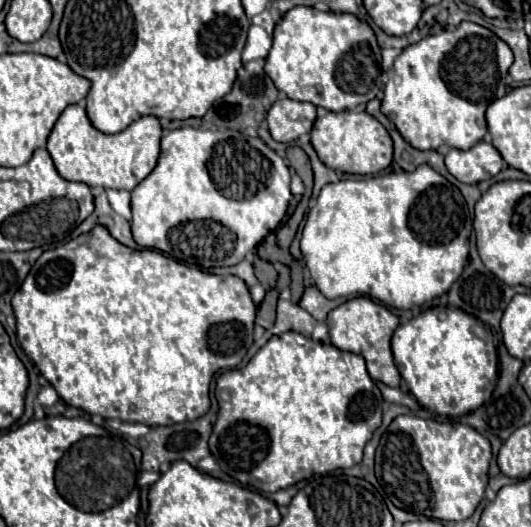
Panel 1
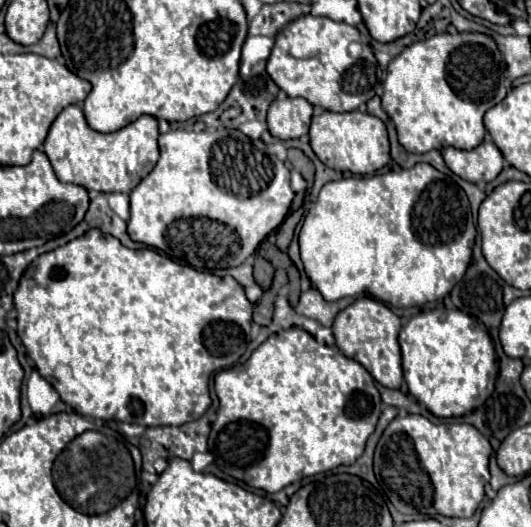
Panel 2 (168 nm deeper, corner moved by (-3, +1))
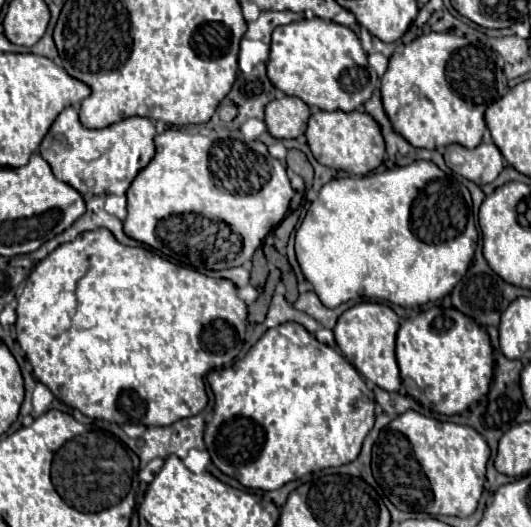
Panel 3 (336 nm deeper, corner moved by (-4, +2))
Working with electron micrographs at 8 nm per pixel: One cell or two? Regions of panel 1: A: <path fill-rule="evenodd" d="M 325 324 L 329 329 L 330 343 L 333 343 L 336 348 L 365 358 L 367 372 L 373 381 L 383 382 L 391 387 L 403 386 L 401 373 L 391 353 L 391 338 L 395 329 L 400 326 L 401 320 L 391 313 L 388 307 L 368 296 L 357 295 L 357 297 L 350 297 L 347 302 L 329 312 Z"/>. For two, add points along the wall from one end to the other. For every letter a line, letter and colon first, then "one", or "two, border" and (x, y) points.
A: one

